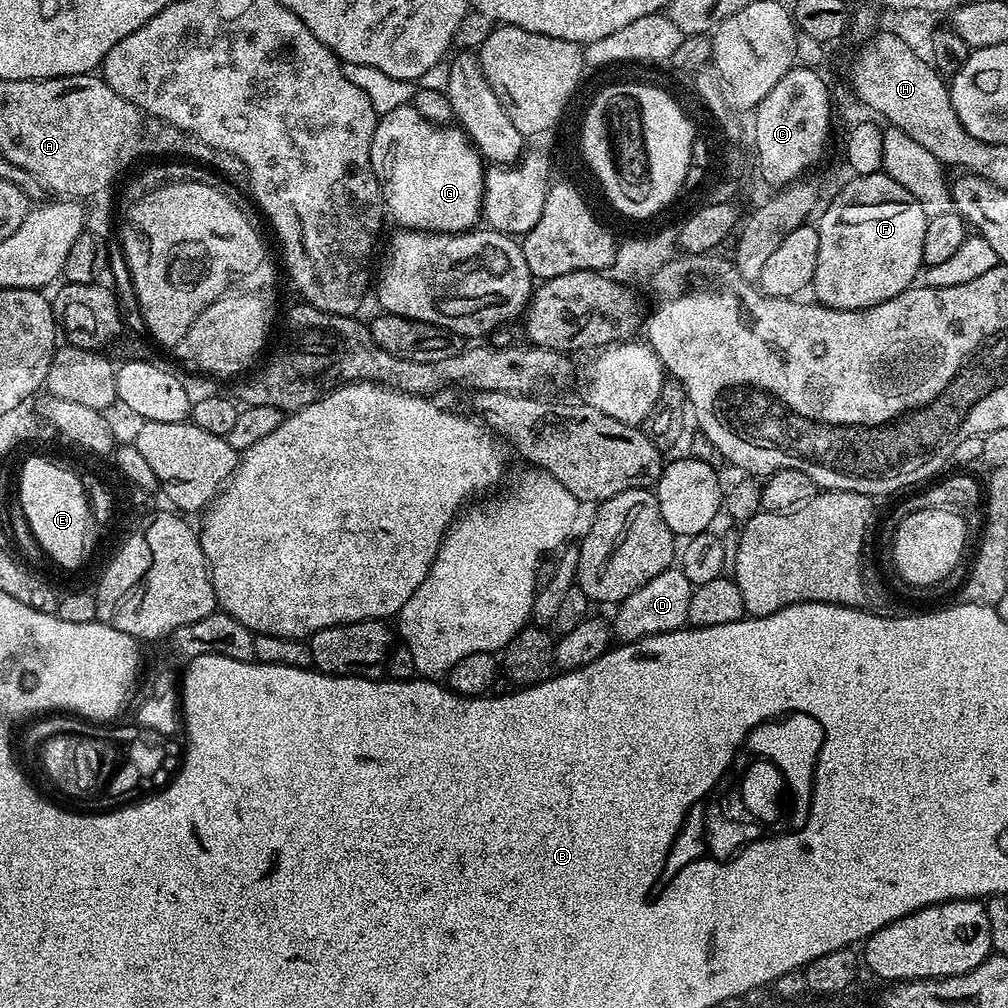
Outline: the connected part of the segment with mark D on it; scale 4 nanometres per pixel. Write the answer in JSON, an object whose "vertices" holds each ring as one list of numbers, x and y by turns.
{"vertices":[[679,566,662,570,658,578,650,578,642,590,634,590,630,598,623,600,615,609,616,617,611,617,610,627,615,639,620,642,641,640,643,636,657,636,663,632,673,632,688,624,690,598,693,584]]}

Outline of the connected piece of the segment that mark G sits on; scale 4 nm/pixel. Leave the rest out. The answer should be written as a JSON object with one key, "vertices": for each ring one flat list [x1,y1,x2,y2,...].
{"vertices":[[403,104,398,110,390,110,377,119,370,158,387,215,391,219,393,216,401,229,460,233,477,227,476,219,481,219,484,206,486,164,463,128,432,124,411,104]]}

